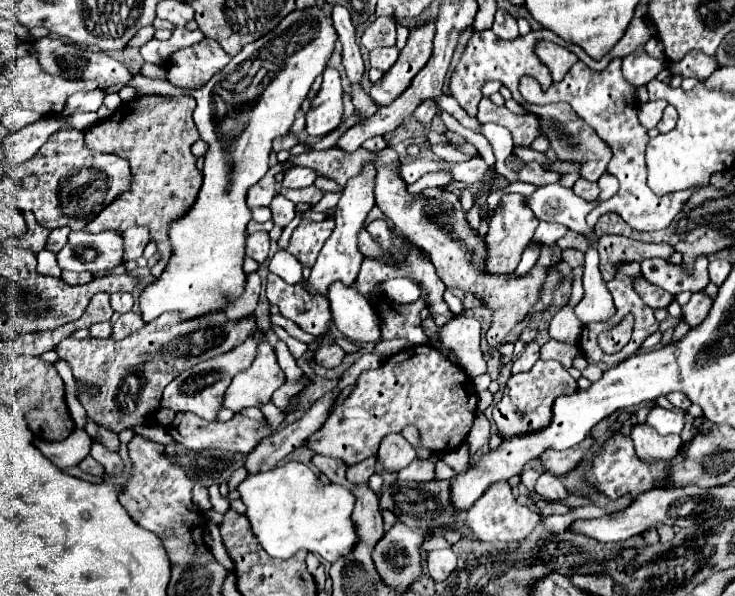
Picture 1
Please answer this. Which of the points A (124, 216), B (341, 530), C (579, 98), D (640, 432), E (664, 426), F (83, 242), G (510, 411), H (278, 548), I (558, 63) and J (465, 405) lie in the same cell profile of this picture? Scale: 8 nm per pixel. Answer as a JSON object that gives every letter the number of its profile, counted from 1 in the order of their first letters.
{"A":1,"B":2,"C":3,"D":4,"E":5,"F":6,"G":7,"H":2,"I":8,"J":9}

